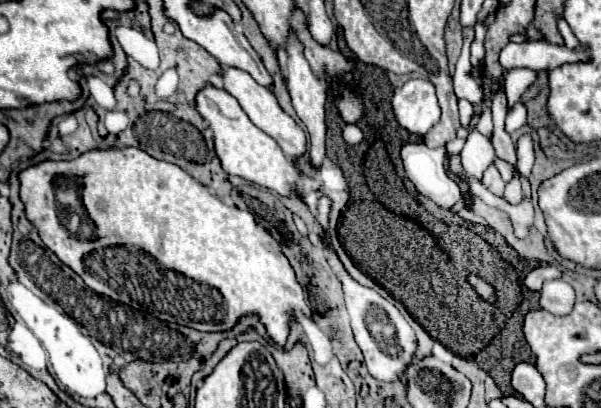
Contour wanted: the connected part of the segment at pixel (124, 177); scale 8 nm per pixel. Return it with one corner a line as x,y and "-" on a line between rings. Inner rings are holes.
134,146
108,150
94,148
74,160
44,160
36,166
28,166
18,174
18,180
24,214
38,228
44,244
66,266
82,276
96,294
108,296
140,312
154,314
156,308
158,320
176,322
202,332
224,332
230,330
240,316
258,314
268,336
278,346
284,346
286,342
292,310
298,308
300,312
310,314
304,288
298,284
288,258
282,254
280,244
272,240
270,232
260,228
250,212
222,204
176,164
156,160
-
60,176
70,176
80,182
80,200
92,222
94,238
82,240
80,234
72,234
60,224
60,206
56,200
56,178

